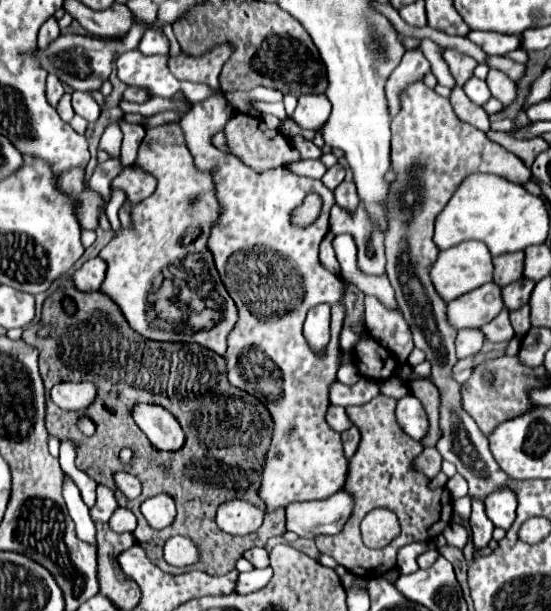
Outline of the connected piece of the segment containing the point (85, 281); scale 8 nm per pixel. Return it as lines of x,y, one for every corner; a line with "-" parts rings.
92,258
88,262
82,264
80,270
76,270
76,274
72,276
76,288
80,290
98,290
106,278
106,262
100,258

